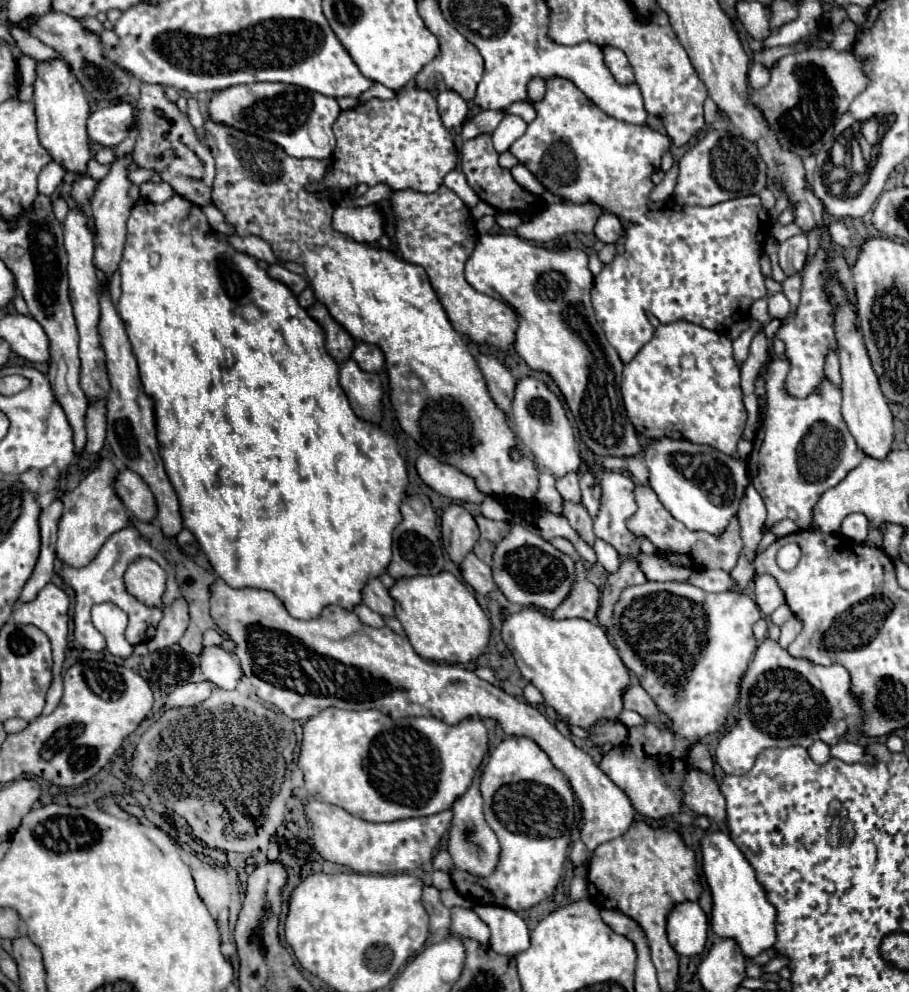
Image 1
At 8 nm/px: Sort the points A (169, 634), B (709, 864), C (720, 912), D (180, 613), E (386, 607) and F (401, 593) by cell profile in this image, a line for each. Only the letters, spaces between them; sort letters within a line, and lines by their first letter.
A D
B C
E
F

